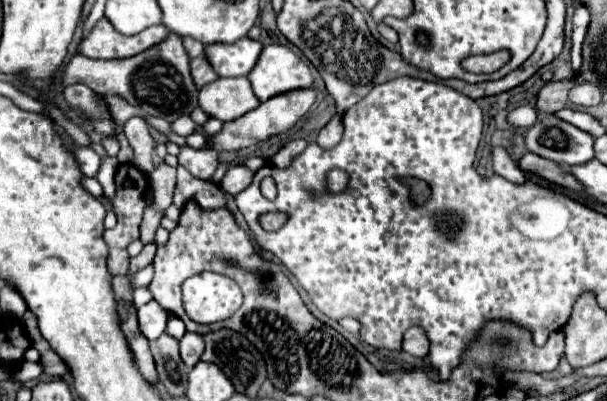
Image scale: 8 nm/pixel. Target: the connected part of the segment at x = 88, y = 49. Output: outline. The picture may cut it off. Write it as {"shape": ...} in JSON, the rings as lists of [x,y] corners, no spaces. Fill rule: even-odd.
{"shape":[[[102,18],[92,28],[90,36],[80,42],[78,54],[88,56],[88,58],[104,58],[104,60],[130,58],[130,56],[136,56],[138,52],[148,50],[150,46],[156,46],[168,34],[170,30],[158,24],[158,26],[146,28],[140,34],[126,36],[126,34],[118,34],[118,30],[114,30],[114,26],[110,26],[110,22]]]}

